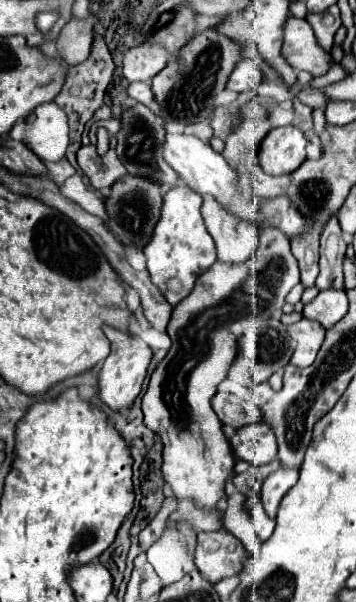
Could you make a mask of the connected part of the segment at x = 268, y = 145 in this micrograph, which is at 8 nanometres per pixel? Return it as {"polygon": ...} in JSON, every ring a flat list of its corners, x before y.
{"polygon":[[294,125,272,129,260,145,260,165,268,175,292,173,306,159,306,145,304,133]]}

